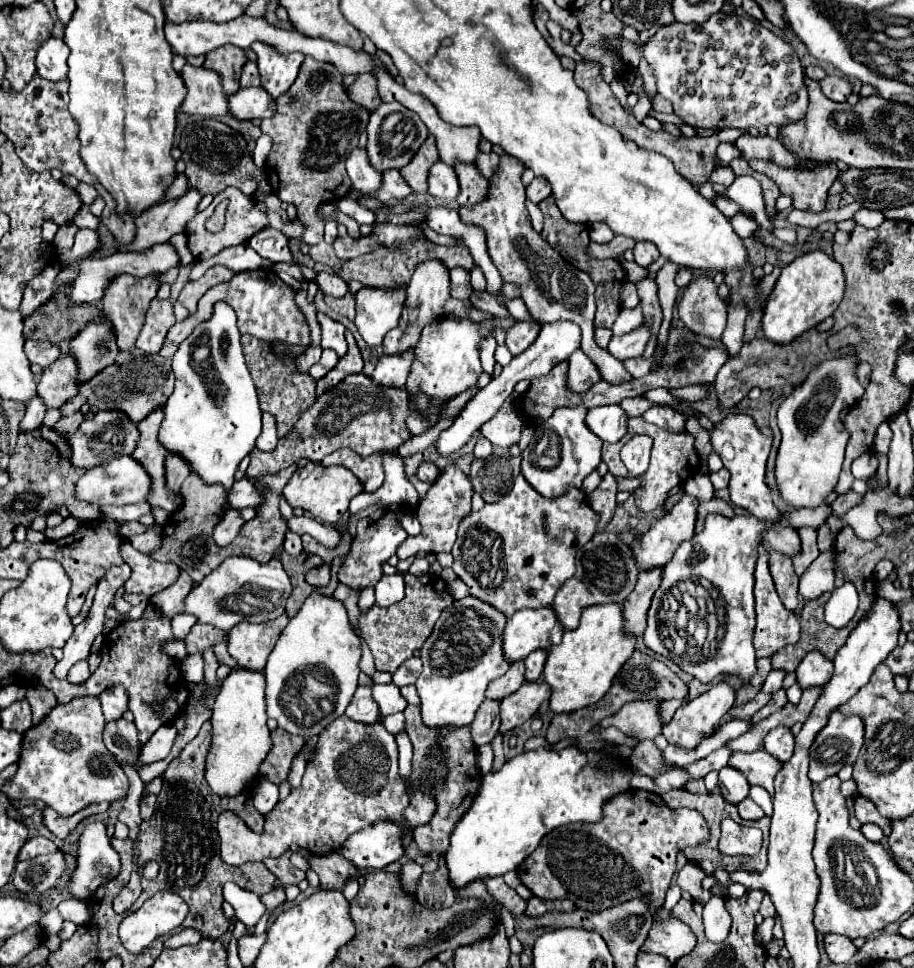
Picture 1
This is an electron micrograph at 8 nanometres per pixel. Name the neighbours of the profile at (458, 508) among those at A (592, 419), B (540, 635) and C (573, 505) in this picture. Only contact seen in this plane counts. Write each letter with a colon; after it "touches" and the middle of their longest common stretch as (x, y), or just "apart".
A: apart
B: apart
C: touches (457, 531)

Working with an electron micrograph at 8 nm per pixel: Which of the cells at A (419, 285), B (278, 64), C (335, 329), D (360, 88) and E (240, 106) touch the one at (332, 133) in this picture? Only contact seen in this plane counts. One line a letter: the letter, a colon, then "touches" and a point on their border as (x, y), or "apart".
A: apart
B: touches (294, 79)
C: apart
D: touches (355, 102)
E: touches (274, 110)

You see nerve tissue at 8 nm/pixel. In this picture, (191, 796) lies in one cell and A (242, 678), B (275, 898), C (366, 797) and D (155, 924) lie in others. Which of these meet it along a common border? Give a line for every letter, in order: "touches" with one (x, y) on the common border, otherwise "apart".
A: touches (204, 775)
B: touches (268, 891)
C: touches (249, 829)
D: touches (170, 890)

